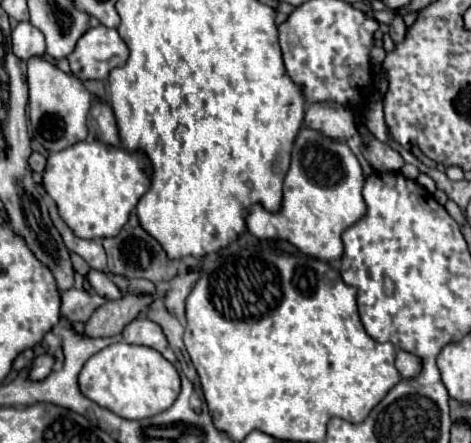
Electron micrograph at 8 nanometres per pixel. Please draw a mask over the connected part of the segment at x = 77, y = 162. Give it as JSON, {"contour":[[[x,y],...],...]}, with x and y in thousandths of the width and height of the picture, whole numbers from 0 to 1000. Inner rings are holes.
{"contour":[[[170,318],[153,332],[140,332],[123,345],[110,345],[93,386],[93,427],[119,454],[127,490],[144,503],[144,512],[174,540],[221,540],[242,535],[268,508],[280,472],[293,449],[318,427],[323,372],[306,341],[268,341],[259,332],[221,327],[217,318]]]}

